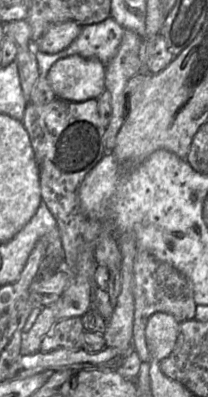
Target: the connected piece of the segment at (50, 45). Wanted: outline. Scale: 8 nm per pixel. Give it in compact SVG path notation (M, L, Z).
M74 21L51 25L46 33L33 42L33 48L47 54L56 54L66 49L81 33L82 26Z

